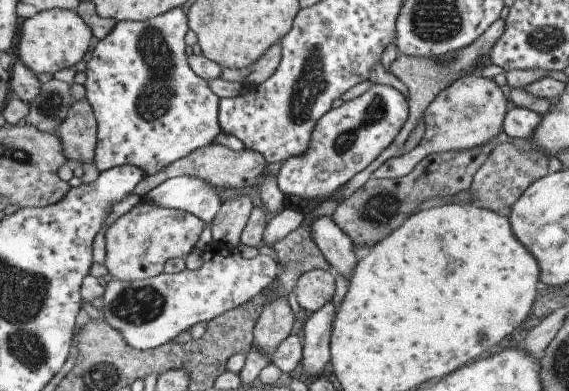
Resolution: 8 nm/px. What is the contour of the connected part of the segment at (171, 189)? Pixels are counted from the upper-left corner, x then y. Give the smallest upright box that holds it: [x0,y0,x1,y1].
[137,176,219,250]

